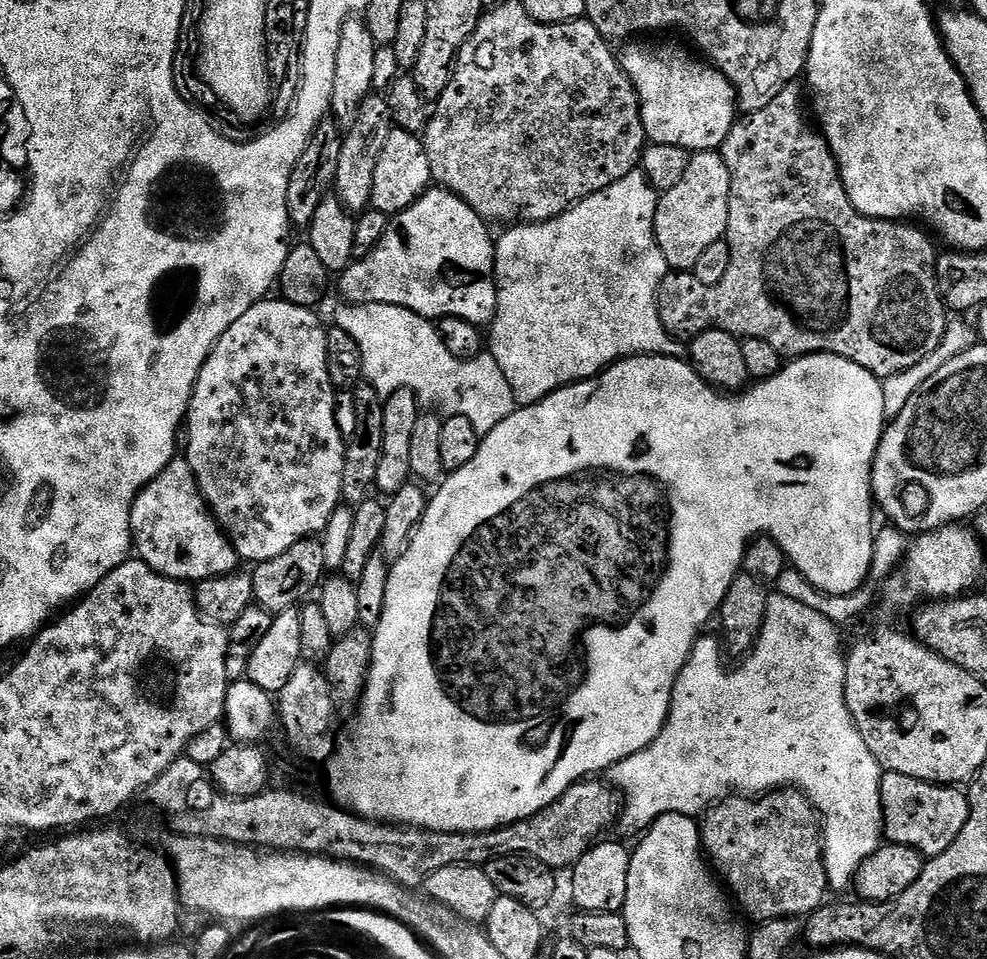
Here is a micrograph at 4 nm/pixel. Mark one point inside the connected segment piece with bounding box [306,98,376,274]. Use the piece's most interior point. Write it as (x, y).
(331, 232)

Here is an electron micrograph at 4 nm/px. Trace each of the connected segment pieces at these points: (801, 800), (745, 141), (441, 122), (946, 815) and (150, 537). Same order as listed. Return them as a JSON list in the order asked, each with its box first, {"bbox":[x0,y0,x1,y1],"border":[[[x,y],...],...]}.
[{"bbox":[699,790,830,922],"border":[[[773,790],[755,798],[745,798],[737,794],[709,808],[703,820],[699,825],[703,851],[715,875],[730,893],[731,899],[740,903],[741,910],[753,922],[788,917],[804,918],[825,903],[824,895],[829,895],[830,889],[824,869],[822,828],[818,823],[816,809],[801,792]]]},{"bbox":[656,82,945,378],"border":[[[793,82],[786,85],[778,94],[778,98],[774,98],[774,102],[770,102],[770,106],[757,112],[741,115],[737,119],[736,125],[730,130],[730,134],[725,138],[722,145],[722,155],[732,179],[730,182],[732,193],[728,199],[728,218],[732,222],[736,222],[736,220],[752,221],[745,228],[738,229],[736,233],[733,231],[727,237],[728,269],[722,282],[718,282],[715,286],[697,284],[695,276],[691,274],[668,274],[672,276],[659,281],[656,307],[660,309],[660,321],[664,324],[664,329],[681,342],[691,341],[692,337],[711,328],[717,328],[737,338],[766,342],[770,346],[774,346],[774,350],[784,358],[799,358],[812,356],[815,352],[829,352],[870,370],[878,378],[898,375],[899,372],[910,370],[912,366],[917,366],[923,359],[926,359],[940,344],[945,331],[945,309],[934,291],[934,269],[938,259],[938,251],[936,252],[935,246],[932,245],[933,237],[923,227],[894,220],[872,220],[853,207],[848,201],[844,184],[840,181],[840,169],[836,167],[824,143],[823,135],[813,125],[812,129],[804,121],[803,112],[804,108],[806,112],[806,104],[805,101],[804,104],[800,101],[798,84]]]},{"bbox":[422,2,646,226],"border":[[[502,2],[497,8],[487,9],[477,22],[471,38],[461,46],[452,69],[452,81],[448,83],[448,88],[440,99],[435,101],[434,111],[422,132],[424,153],[432,171],[431,179],[439,187],[453,192],[464,204],[469,204],[484,221],[497,220],[504,224],[500,226],[515,226],[521,222],[553,220],[580,200],[626,178],[638,168],[640,154],[646,147],[646,137],[644,128],[640,125],[640,105],[636,98],[636,89],[621,72],[617,57],[608,48],[609,41],[600,35],[600,31],[587,18],[571,20],[568,24],[539,24],[537,20],[530,18],[520,2]]]},{"bbox":[880,772,968,858],"border":[[[897,772],[880,777],[882,832],[893,845],[913,848],[925,858],[941,856],[958,838],[968,820],[968,797],[959,787],[928,784]]]},{"bbox":[128,463,238,582],"border":[[[170,463],[152,481],[141,487],[128,510],[130,540],[135,555],[150,566],[159,576],[171,580],[199,582],[212,576],[222,576],[237,567],[238,557],[223,535],[216,537],[203,548],[196,544],[196,536],[216,532],[218,525],[203,507],[196,508],[198,492],[195,487],[180,488],[176,492],[176,467]]]}]

